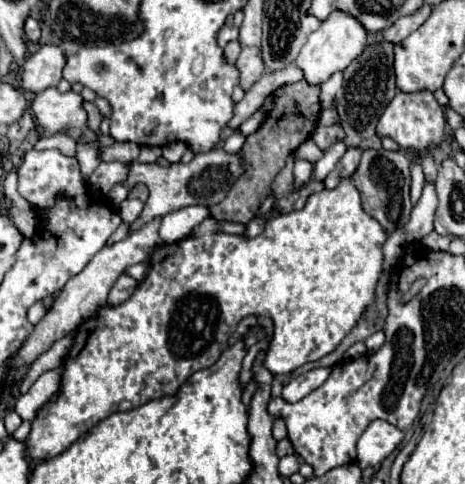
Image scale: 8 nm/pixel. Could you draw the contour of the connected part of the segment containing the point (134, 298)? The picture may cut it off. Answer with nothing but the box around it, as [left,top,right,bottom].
[25,179,387,459]

